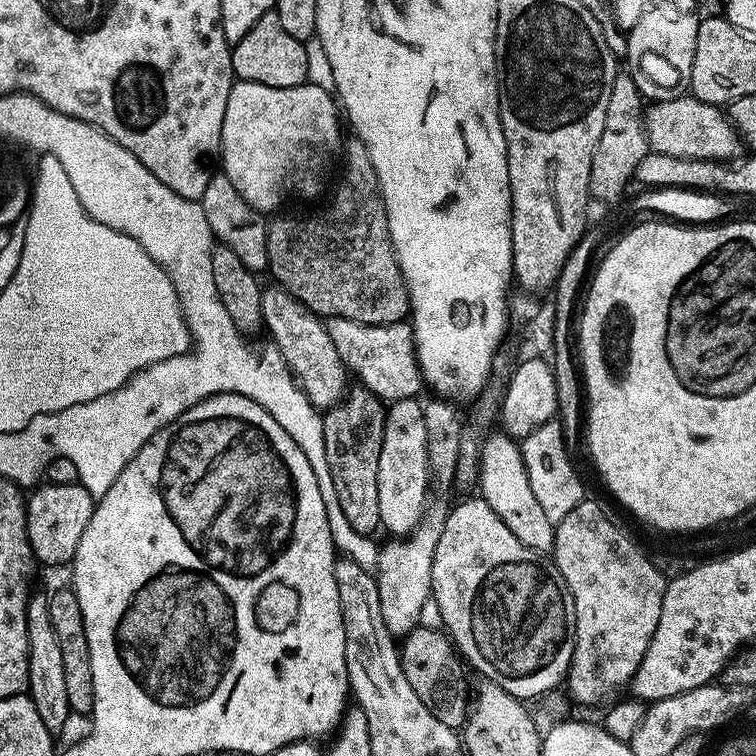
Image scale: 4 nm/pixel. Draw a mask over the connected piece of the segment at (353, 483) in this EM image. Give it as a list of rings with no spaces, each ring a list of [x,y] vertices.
[[[349,387],[340,400],[323,413],[326,438],[326,463],[330,465],[330,478],[338,490],[338,506],[346,514],[350,526],[358,534],[372,536],[381,527],[378,508],[378,458],[381,457],[383,428],[386,426],[386,404],[370,389]]]

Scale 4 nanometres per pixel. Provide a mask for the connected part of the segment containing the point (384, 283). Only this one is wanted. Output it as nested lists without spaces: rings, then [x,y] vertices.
[[[355,138],[345,139],[342,144],[343,160],[344,169],[340,172],[336,193],[321,212],[312,212],[309,216],[277,215],[272,218],[277,220],[267,221],[267,271],[272,272],[276,279],[273,281],[279,287],[301,300],[310,312],[315,312],[321,318],[350,318],[350,322],[362,322],[370,326],[407,321],[410,316],[408,287],[396,261],[396,253],[392,251],[390,226],[380,183],[364,143]]]

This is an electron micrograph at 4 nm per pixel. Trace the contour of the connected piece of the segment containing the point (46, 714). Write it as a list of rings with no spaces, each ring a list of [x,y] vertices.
[[[29,595],[26,606],[26,634],[28,635],[28,686],[27,695],[34,702],[34,710],[38,710],[38,718],[46,725],[46,730],[59,734],[68,724],[68,716],[72,712],[70,702],[66,702],[65,671],[62,670],[61,647],[54,634],[54,625],[50,622],[50,606],[48,596]]]

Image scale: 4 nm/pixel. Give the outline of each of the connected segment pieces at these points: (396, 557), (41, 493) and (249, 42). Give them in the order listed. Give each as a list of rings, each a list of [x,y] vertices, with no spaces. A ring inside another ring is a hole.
[[[445,398],[424,400],[426,422],[426,446],[428,447],[430,488],[434,499],[427,505],[423,520],[411,533],[403,538],[389,539],[388,545],[380,548],[380,557],[374,569],[378,598],[382,602],[382,618],[392,635],[403,638],[418,627],[419,614],[432,594],[432,559],[438,550],[438,538],[450,511],[448,492],[453,491],[452,479],[458,466],[458,454],[462,442],[464,420],[453,401]]]
[[[44,482],[36,490],[37,492],[33,496],[29,495],[26,500],[28,541],[32,547],[33,557],[39,563],[41,560],[44,564],[67,565],[76,557],[78,542],[82,542],[82,534],[86,534],[86,526],[90,526],[96,500],[80,482],[75,484]]]
[[[275,10],[262,14],[258,22],[232,49],[232,75],[236,80],[258,82],[262,86],[289,88],[307,81],[305,41],[293,38],[278,19]]]

